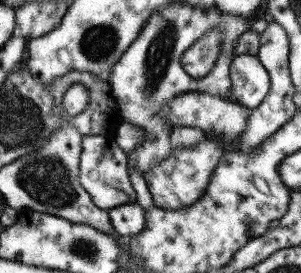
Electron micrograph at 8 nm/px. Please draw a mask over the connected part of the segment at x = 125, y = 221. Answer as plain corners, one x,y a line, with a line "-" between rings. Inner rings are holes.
126,203
109,210
110,224
124,237
133,237
146,225
146,209
138,203

